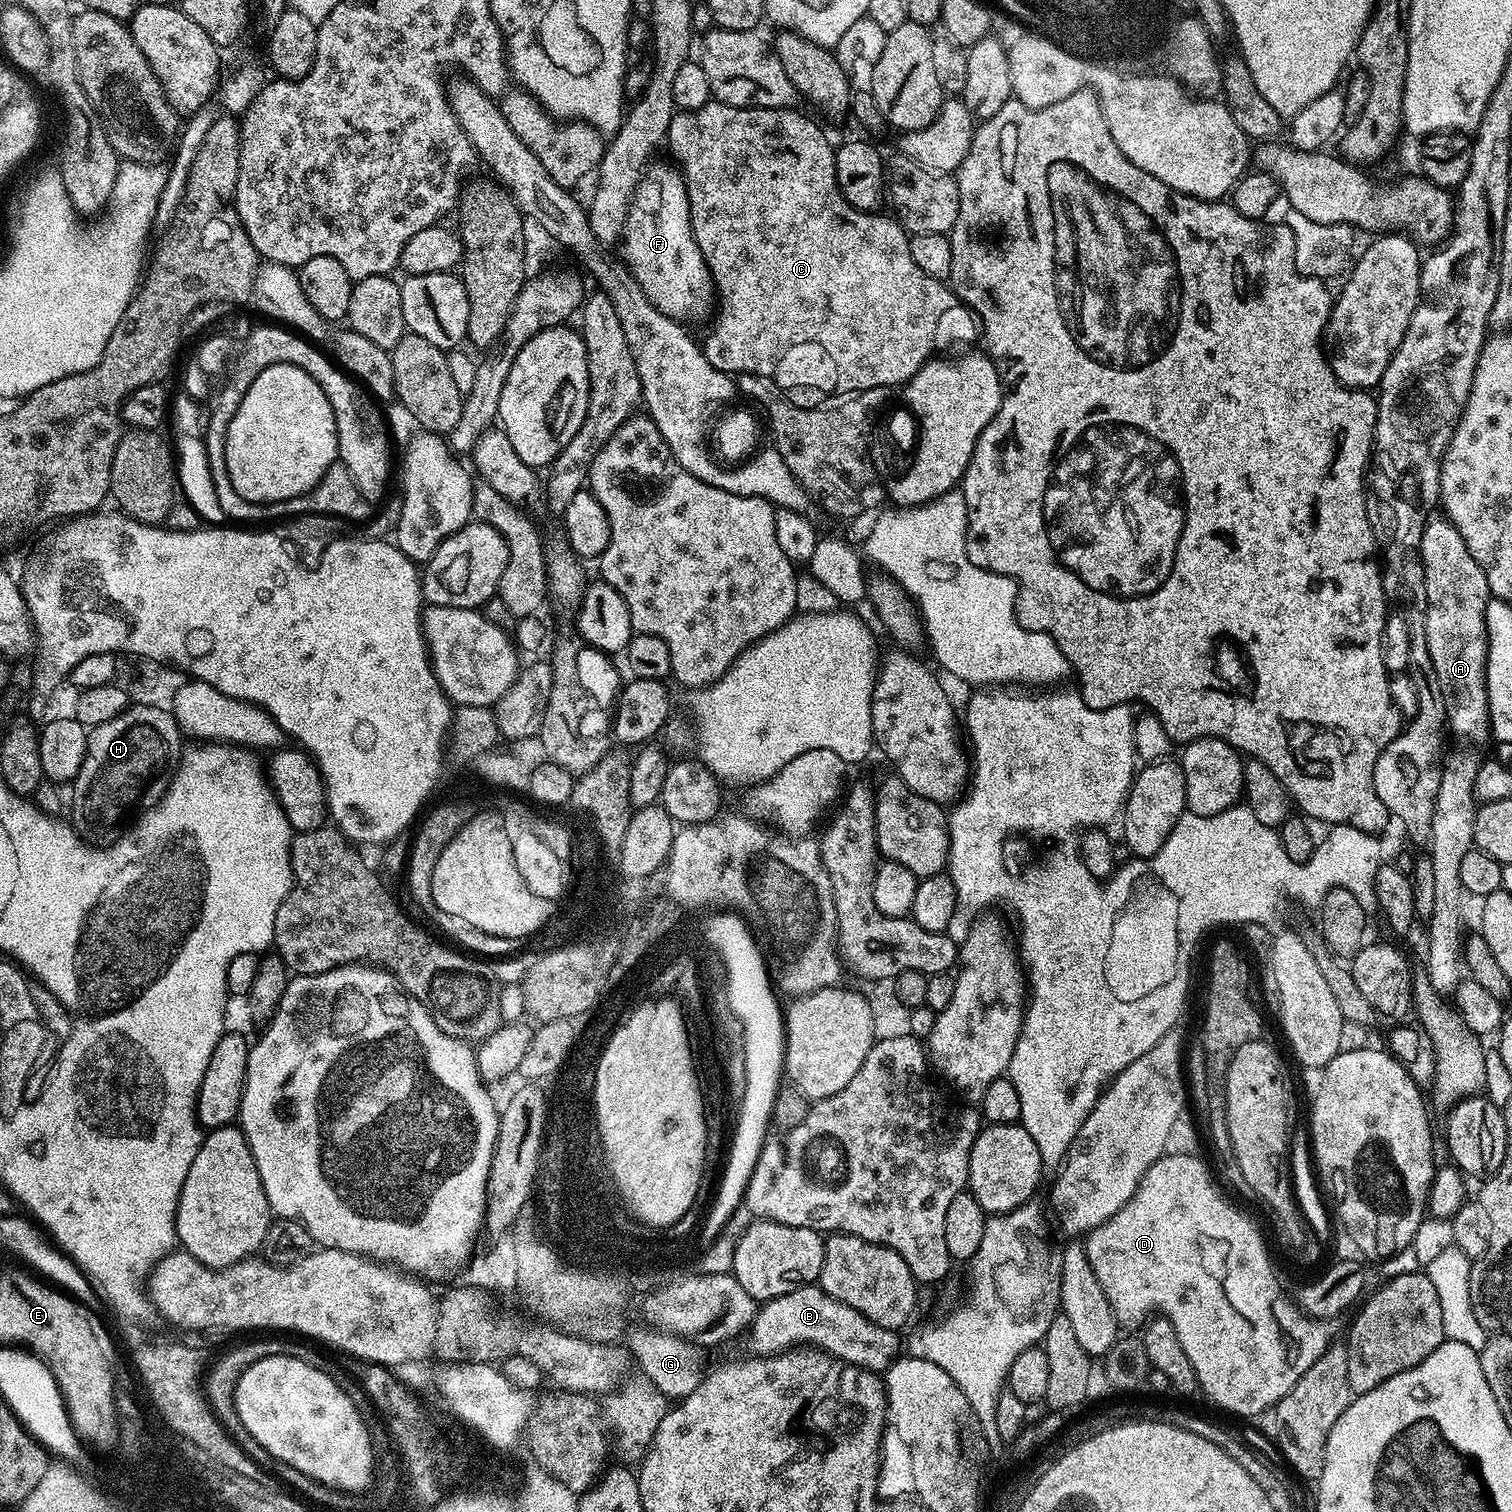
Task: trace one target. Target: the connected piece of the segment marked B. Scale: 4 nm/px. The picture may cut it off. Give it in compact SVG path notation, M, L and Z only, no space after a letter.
M807 1284L805 1288L767 1301L750 1329L752 1344L756 1347L753 1349L757 1353L771 1354L791 1346L811 1346L845 1364L877 1374L887 1373L901 1359L900 1335L897 1329L878 1326L870 1322L870 1318L858 1314L858 1310L830 1298L816 1284Z

